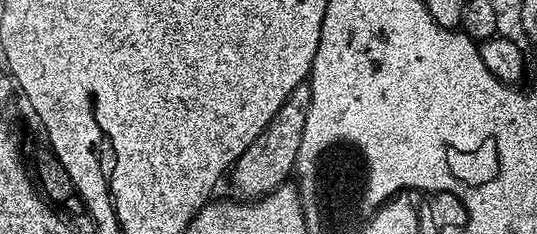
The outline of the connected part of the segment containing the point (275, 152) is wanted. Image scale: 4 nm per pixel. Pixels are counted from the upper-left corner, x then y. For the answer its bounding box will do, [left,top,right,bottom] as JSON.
[230,82,311,200]

